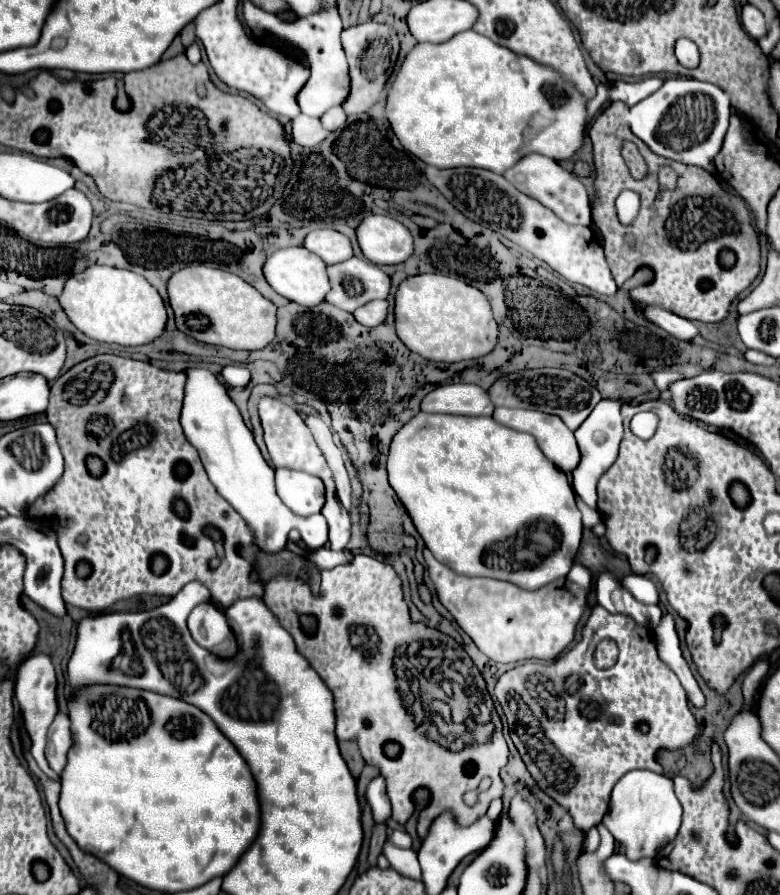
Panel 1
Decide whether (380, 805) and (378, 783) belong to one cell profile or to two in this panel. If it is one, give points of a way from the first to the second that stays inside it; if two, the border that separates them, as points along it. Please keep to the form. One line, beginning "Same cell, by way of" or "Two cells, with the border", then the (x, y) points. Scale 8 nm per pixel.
Same cell, by way of (374, 794)

